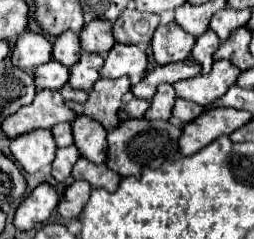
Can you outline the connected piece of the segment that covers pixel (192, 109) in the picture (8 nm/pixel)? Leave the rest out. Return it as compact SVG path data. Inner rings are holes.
M179 99L179 101L175 101L173 115L175 115L177 119L181 119L181 123L185 125L185 123L191 123L195 117L199 117L203 111L205 111L205 107L199 107L199 105L191 103L191 101Z

